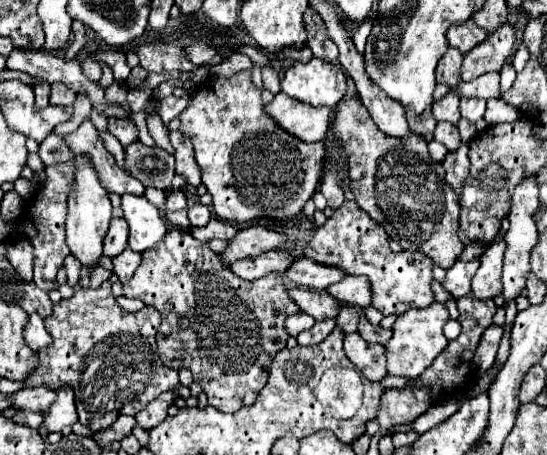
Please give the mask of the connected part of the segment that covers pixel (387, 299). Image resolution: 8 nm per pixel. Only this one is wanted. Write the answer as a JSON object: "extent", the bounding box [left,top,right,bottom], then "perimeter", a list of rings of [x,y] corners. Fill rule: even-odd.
{"extent":[302,201,434,315],"perimeter":[[[344,201],[342,207],[338,207],[334,215],[316,229],[312,239],[304,245],[302,255],[320,265],[338,267],[346,275],[368,277],[372,289],[372,307],[382,315],[402,315],[408,309],[422,309],[434,299],[430,291],[432,261],[426,255],[418,255],[418,251],[394,255],[388,247],[384,227],[372,221],[356,201]]]}

